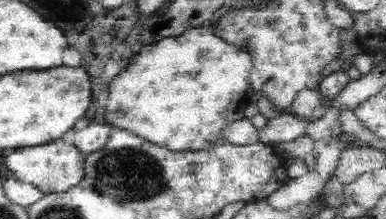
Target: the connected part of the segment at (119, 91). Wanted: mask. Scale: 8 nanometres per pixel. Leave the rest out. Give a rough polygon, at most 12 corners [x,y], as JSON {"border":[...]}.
{"border":[[207,25],[143,45],[104,121],[172,151],[257,97],[250,52]]}

